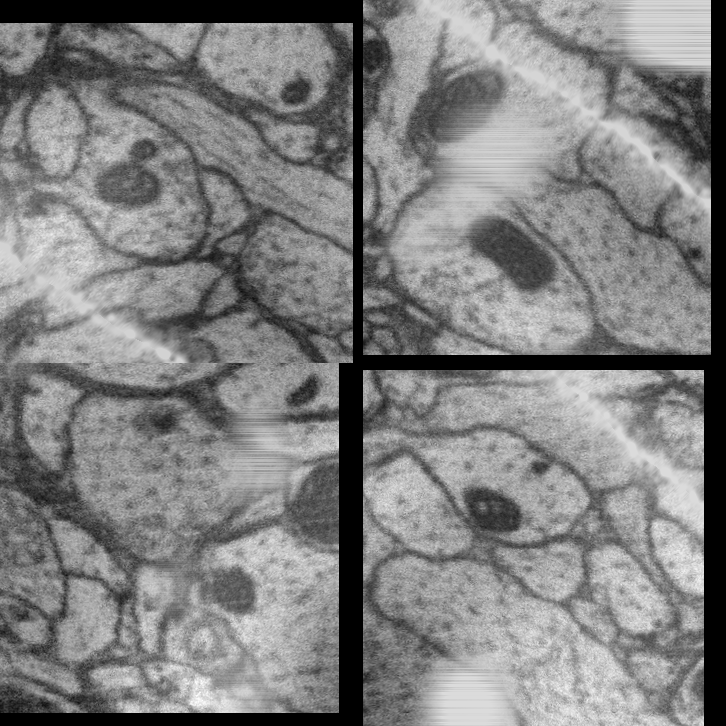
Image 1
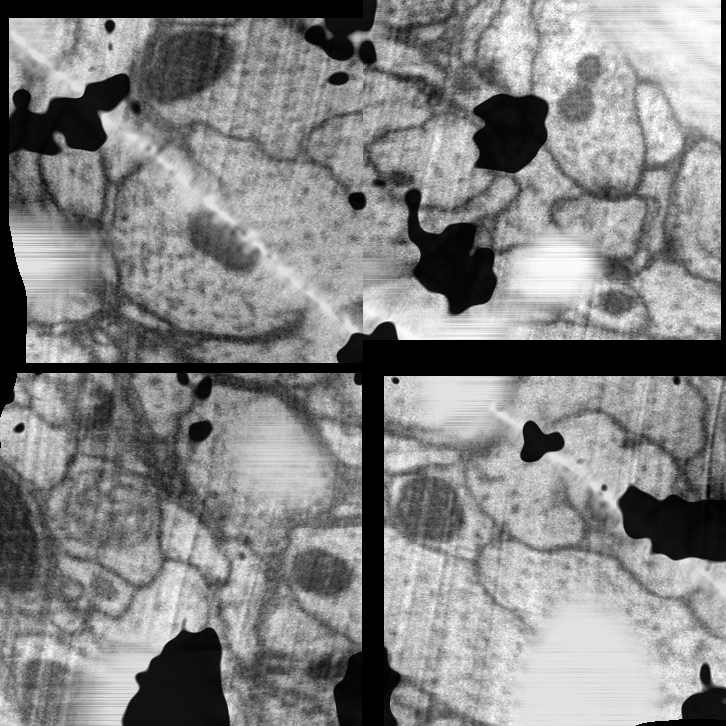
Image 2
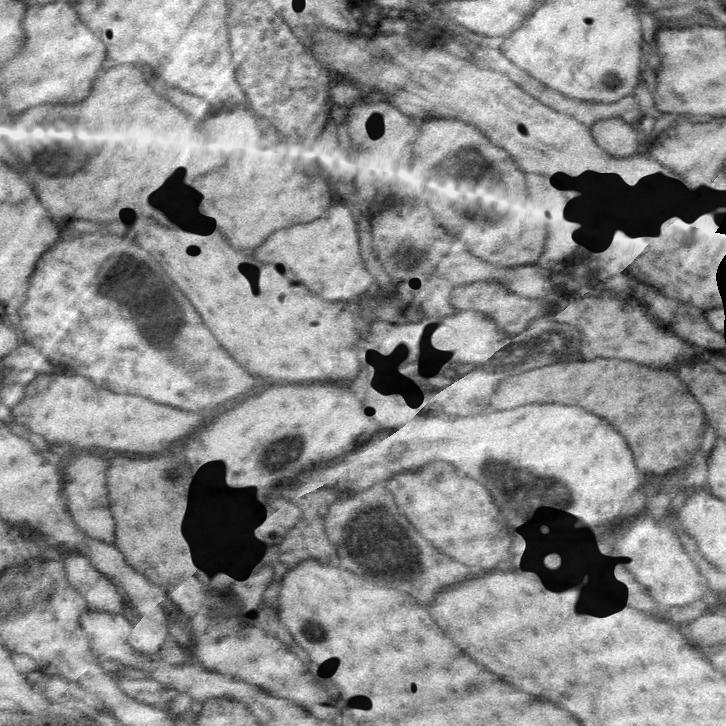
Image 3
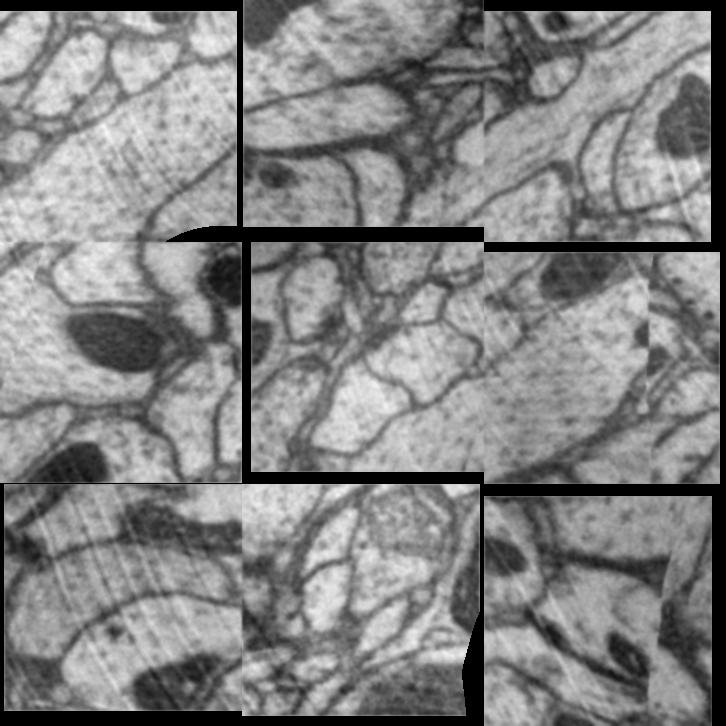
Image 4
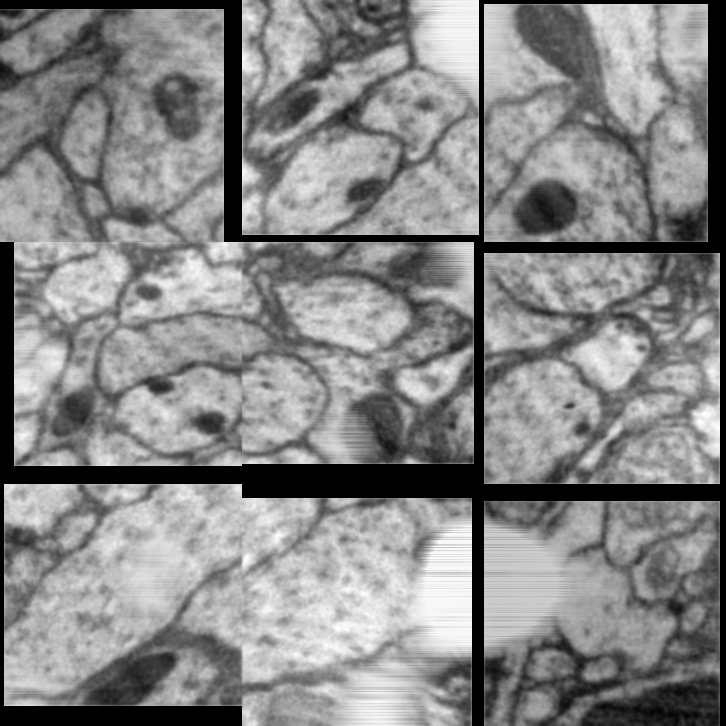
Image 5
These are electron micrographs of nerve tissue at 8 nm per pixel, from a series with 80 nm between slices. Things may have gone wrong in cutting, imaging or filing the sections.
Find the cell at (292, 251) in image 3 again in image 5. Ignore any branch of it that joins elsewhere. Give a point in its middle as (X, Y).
(321, 183)

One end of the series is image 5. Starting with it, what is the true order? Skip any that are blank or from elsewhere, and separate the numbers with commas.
5, 2, 1, 4, 3

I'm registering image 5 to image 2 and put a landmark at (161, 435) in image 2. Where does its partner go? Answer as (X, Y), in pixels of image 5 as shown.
(607, 410)

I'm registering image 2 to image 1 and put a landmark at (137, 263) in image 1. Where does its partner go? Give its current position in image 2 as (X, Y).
(583, 195)

